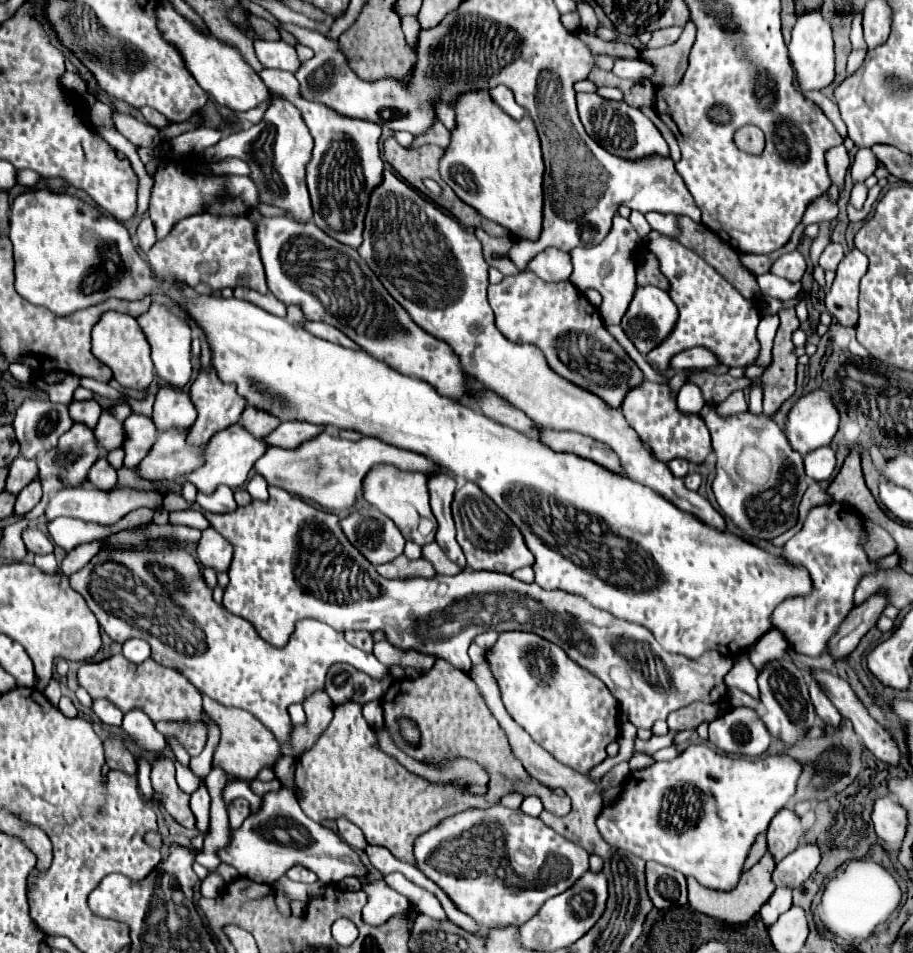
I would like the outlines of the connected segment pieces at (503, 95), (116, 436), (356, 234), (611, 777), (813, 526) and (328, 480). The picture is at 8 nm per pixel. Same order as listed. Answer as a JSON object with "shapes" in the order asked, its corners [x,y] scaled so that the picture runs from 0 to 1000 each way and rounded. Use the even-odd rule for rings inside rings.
{"shapes":[[[[555,90],[538,92],[538,94],[536,94],[536,101],[538,101],[538,105],[540,105],[547,113],[551,113],[551,118],[558,120],[560,124],[571,126],[571,124],[575,122],[575,115],[568,113],[568,109],[566,109],[564,103],[562,103],[562,97],[560,97]]],[[[115,428],[111,432],[111,439],[104,447],[104,458],[108,458],[108,466],[113,466],[117,472],[130,470],[137,462],[137,451],[135,451],[135,443],[130,443],[122,428]]],[[[288,72],[283,76],[283,79],[297,92],[295,105],[271,118],[257,118],[258,123],[268,132],[284,129],[297,110],[301,97],[306,97],[308,101],[314,101],[314,105],[319,105],[332,118],[332,126],[338,132],[343,143],[343,157],[341,157],[341,168],[334,176],[336,178],[334,191],[341,204],[345,235],[354,239],[354,243],[358,243],[363,250],[384,260],[393,260],[398,231],[402,222],[402,210],[404,210],[406,197],[415,193],[419,183],[419,168],[415,162],[417,132],[402,126],[373,122],[367,115],[358,113],[356,109],[347,109],[347,107],[330,103],[325,82],[321,78],[315,78],[314,75]]],[[[527,695],[527,697],[518,699],[518,701],[512,705],[512,709],[514,709],[514,711],[520,716],[520,720],[527,724],[527,730],[529,730],[533,743],[536,743],[538,749],[547,756],[549,764],[551,764],[553,770],[555,770],[555,776],[558,776],[558,783],[560,783],[562,791],[571,797],[571,802],[575,804],[575,808],[577,808],[586,818],[590,818],[593,823],[601,827],[613,826],[618,828],[618,830],[621,831],[621,835],[628,839],[628,848],[625,848],[625,852],[623,852],[621,856],[610,858],[610,856],[606,856],[606,854],[601,854],[601,852],[595,852],[590,858],[593,858],[601,869],[606,869],[608,873],[612,873],[614,877],[619,877],[621,881],[630,881],[630,886],[643,890],[645,896],[656,896],[656,898],[663,902],[660,915],[665,917],[667,936],[669,936],[669,928],[671,928],[671,911],[669,911],[669,905],[671,905],[676,892],[669,890],[669,888],[658,879],[658,875],[656,875],[656,871],[654,871],[654,867],[652,867],[652,860],[654,860],[656,852],[660,850],[658,831],[660,831],[663,827],[669,827],[669,825],[680,823],[680,821],[687,816],[687,812],[689,812],[689,802],[687,802],[687,800],[676,802],[674,806],[669,806],[669,812],[663,812],[658,818],[647,818],[645,814],[639,814],[639,812],[630,810],[628,806],[623,806],[623,804],[610,800],[610,797],[608,797],[599,787],[595,787],[590,781],[586,781],[584,774],[555,749],[555,745],[551,743],[551,737],[549,737],[549,730],[547,730],[542,711],[538,709],[538,703],[536,703],[536,697],[533,697],[533,695]]],[[[912,527],[890,533],[880,550],[880,556],[869,562],[855,583],[869,592],[880,592],[890,607],[890,621],[880,630],[862,630],[849,640],[849,655],[860,661],[864,676],[884,688],[899,688],[906,682],[908,672],[917,665],[921,653],[934,640],[934,621],[941,607],[950,600],[961,600],[954,588],[945,588],[941,575],[945,571],[945,552],[941,550],[941,537]]],[[[354,453],[349,462],[341,462],[341,466],[330,466],[327,470],[306,470],[297,468],[281,485],[279,493],[286,497],[292,508],[308,508],[314,516],[325,518],[343,529],[349,529],[358,537],[380,537],[384,529],[395,520],[395,504],[406,493],[409,487],[433,487],[435,491],[446,491],[450,495],[479,495],[481,489],[472,487],[463,476],[446,474],[441,470],[433,470],[415,460],[398,458],[393,464],[365,460]]]]}

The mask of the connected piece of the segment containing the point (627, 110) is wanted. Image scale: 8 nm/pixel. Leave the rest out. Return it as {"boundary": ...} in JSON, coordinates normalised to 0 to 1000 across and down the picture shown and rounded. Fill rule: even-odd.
{"boundary":[[[634,97],[632,99],[632,113],[636,128],[643,136],[643,141],[658,151],[665,159],[682,166],[698,166],[698,164],[711,164],[713,159],[724,159],[726,164],[733,164],[733,153],[720,132],[700,115],[689,111],[687,107],[674,107],[663,105],[654,97]]]}

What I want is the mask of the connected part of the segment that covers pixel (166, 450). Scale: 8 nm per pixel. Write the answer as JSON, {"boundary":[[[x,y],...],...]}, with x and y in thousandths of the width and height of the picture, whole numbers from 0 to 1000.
{"boundary":[[[187,449],[174,455],[170,470],[150,489],[152,497],[161,504],[185,506],[198,502],[218,489],[222,489],[225,468],[211,468],[205,464],[209,449]]]}

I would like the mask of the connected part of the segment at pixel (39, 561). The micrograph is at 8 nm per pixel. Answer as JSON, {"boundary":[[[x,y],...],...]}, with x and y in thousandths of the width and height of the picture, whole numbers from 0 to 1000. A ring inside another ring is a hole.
{"boundary":[[[41,581],[38,583],[38,594],[49,598],[49,600],[60,600],[62,598],[62,590],[58,581]]]}

